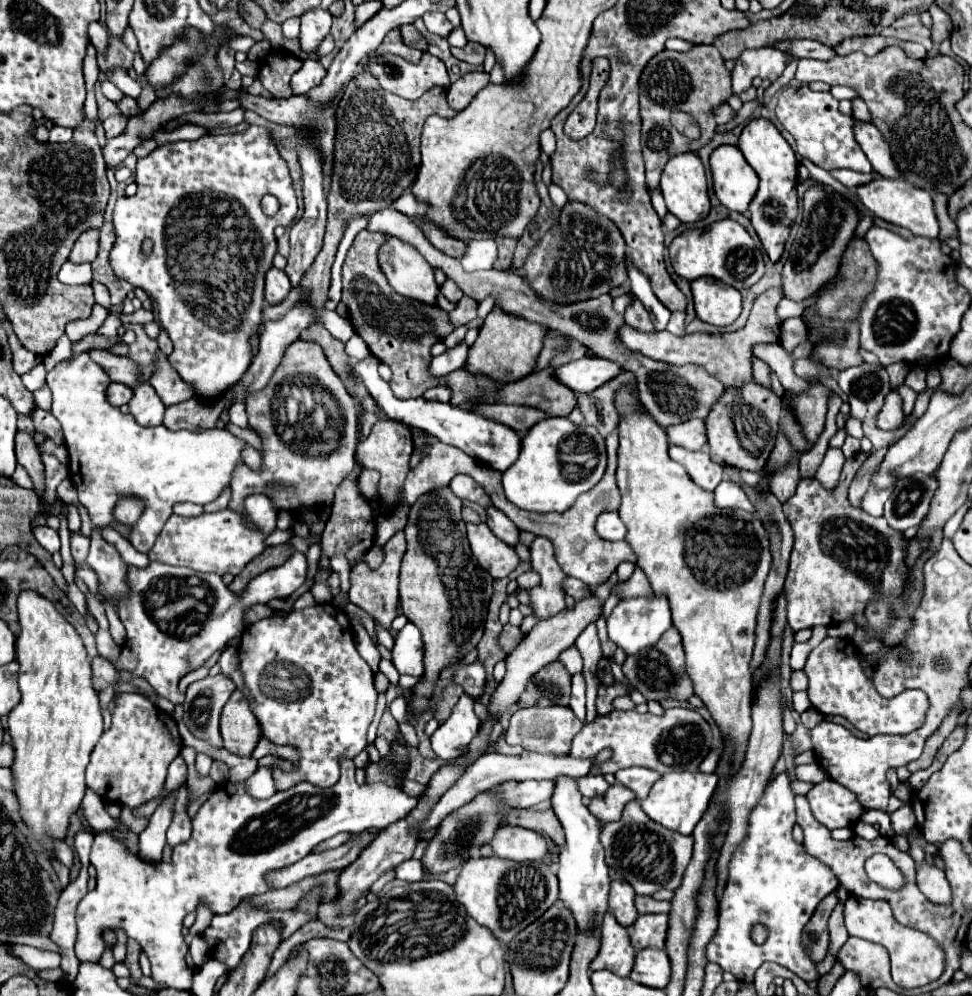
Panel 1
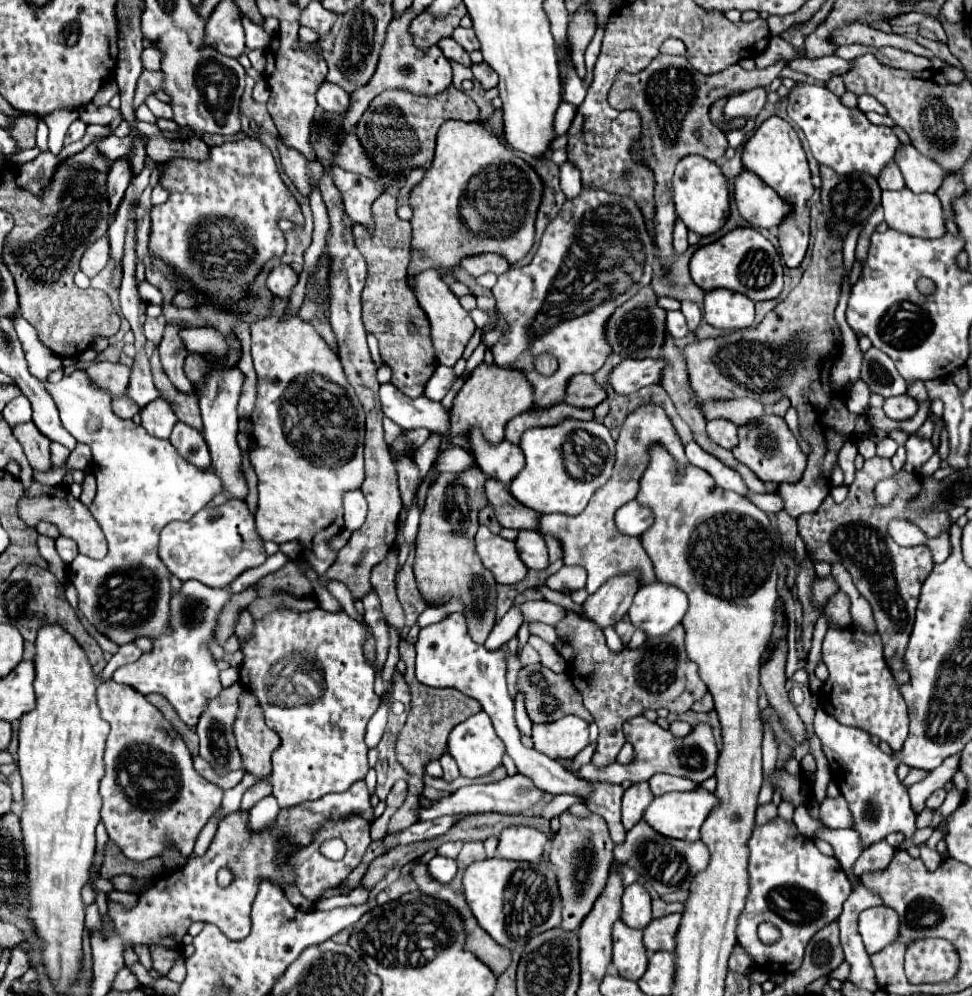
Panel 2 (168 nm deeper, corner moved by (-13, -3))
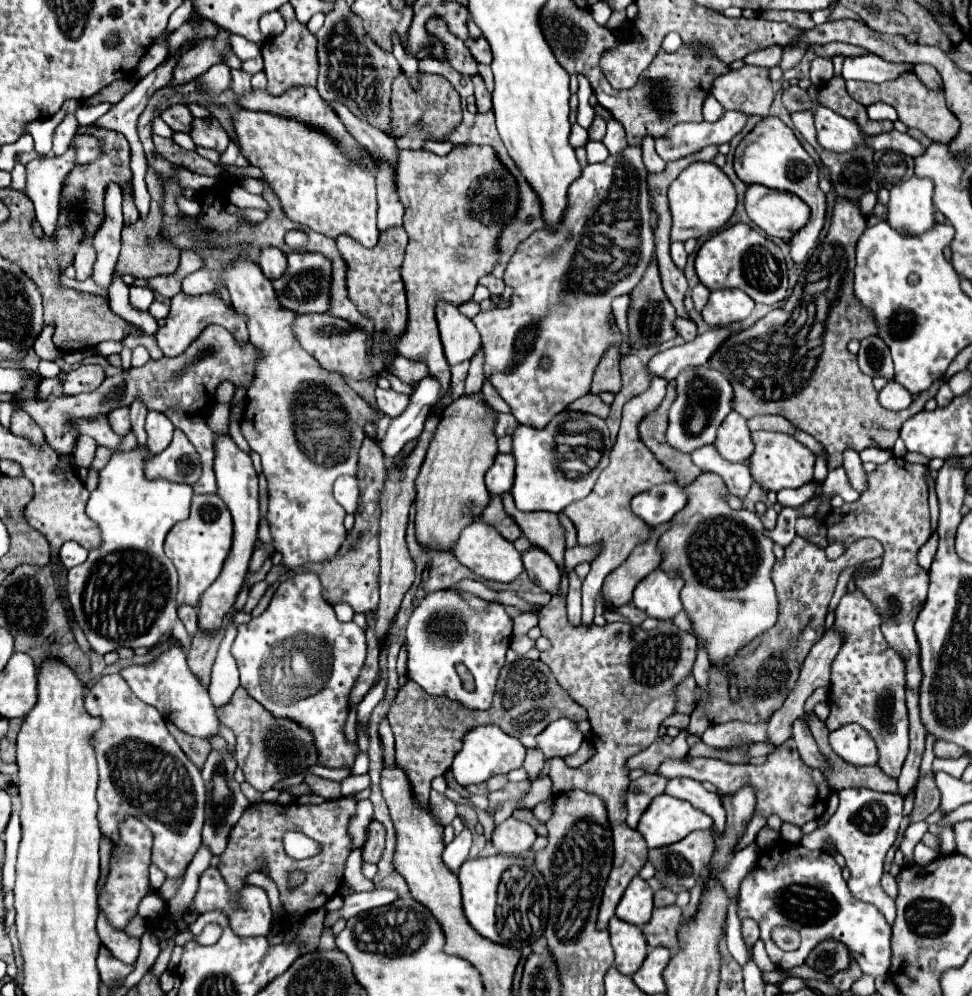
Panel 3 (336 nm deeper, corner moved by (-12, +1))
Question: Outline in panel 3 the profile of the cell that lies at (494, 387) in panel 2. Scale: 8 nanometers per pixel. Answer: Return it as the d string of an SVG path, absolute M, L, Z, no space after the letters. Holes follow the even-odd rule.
M483 394L461 396L443 410L427 458L415 480L417 536L421 536L421 540L437 540L437 544L445 544L445 548L451 550L461 534L461 528L471 524L471 520L461 520L461 508L465 508L467 502L473 502L473 508L483 512L483 508L489 504L491 496L485 488L483 476L487 468L493 466L497 456L497 438L493 434L493 426L495 410L485 404Z

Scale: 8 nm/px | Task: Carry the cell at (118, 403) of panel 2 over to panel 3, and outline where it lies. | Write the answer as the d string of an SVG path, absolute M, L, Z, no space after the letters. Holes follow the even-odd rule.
M119 408L117 412L109 414L109 424L113 428L115 434L119 436L127 436L131 430L131 422L129 422L129 408Z

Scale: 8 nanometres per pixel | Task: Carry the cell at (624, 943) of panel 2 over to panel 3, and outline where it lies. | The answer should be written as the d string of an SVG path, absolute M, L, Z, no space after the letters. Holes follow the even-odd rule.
M613 916L609 922L609 934L611 934L613 950L615 950L617 970L621 970L627 976L635 974L641 968L649 950L641 928Z

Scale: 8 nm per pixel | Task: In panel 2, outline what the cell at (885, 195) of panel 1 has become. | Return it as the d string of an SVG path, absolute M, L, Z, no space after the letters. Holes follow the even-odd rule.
M910 188L882 192L886 224L918 238L942 238L946 234L942 206L936 194L914 194Z

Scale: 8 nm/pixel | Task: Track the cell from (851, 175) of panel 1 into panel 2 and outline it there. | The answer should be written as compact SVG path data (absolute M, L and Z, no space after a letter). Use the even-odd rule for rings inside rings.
M890 164L890 166L886 166L886 168L882 170L878 182L880 182L880 188L882 188L882 190L902 190L902 188L904 188L902 174L900 174L898 166L894 166L894 164Z

